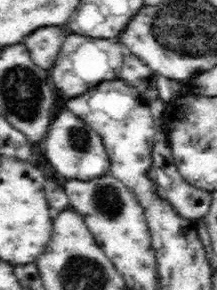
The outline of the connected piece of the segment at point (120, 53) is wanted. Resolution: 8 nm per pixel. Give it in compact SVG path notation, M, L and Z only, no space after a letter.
M68 34L68 39L62 44L55 65L49 70L51 82L58 92L65 92L67 96L79 96L95 84L104 80L117 79L123 57L126 51L123 44L115 44L107 40L93 40L77 34Z

